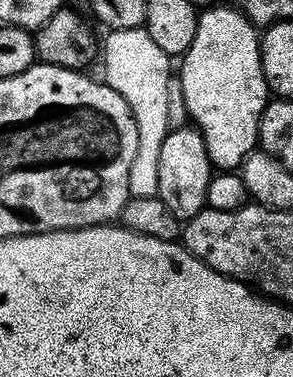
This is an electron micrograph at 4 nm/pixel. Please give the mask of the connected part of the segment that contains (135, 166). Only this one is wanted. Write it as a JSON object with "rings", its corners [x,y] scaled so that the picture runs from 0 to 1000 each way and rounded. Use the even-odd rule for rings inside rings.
{"rings":[[[488,72],[461,77],[389,77],[362,85],[362,90],[362,98],[352,98],[352,162],[358,151],[358,196],[352,196],[352,212],[362,225],[372,225],[392,241],[406,241],[406,252],[420,252],[420,263],[433,263],[433,284],[447,284],[447,305],[461,316],[461,337],[474,347],[474,390],[468,393],[461,422],[447,430],[440,517],[444,523],[532,523],[536,499],[543,496],[543,398],[556,393],[556,369],[573,358],[580,345],[573,337],[570,231],[573,215],[584,207],[584,191],[577,191],[577,162],[584,162],[584,151],[580,143],[556,135],[556,125],[543,125],[543,114],[529,114],[529,103],[515,103],[515,93]]]}

